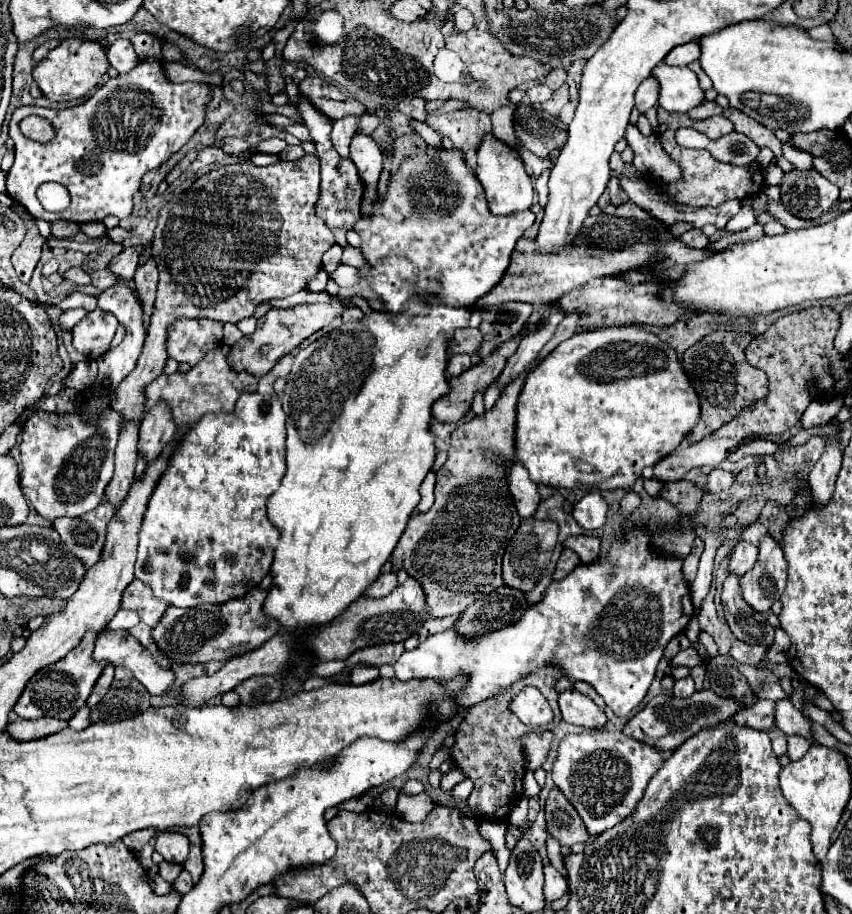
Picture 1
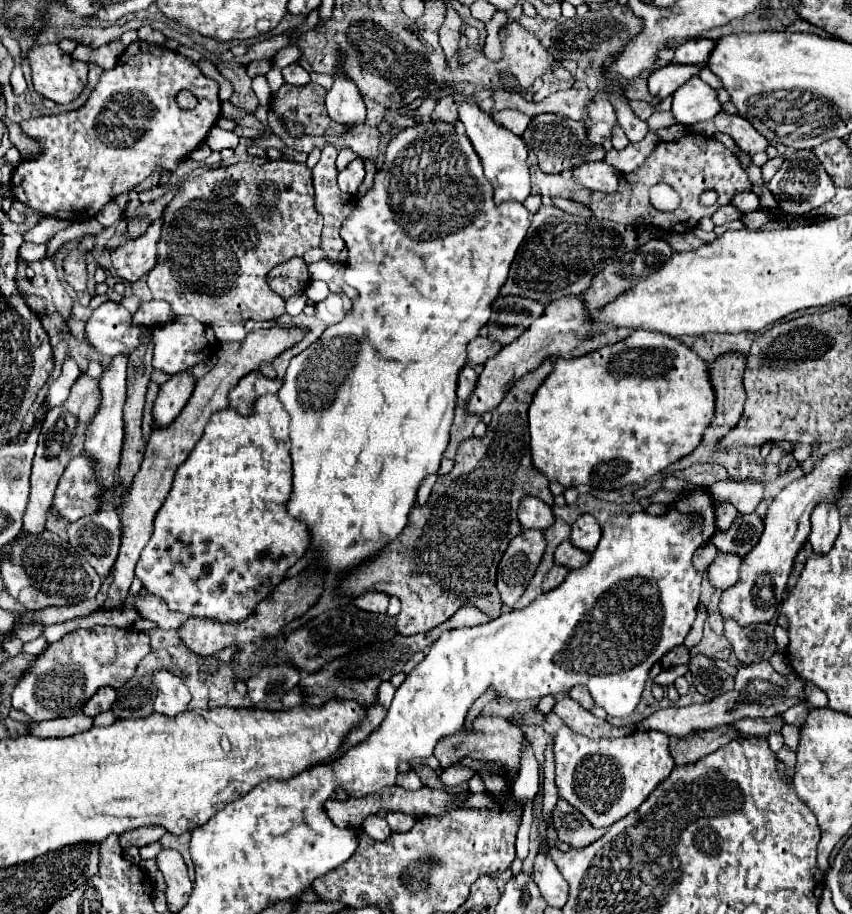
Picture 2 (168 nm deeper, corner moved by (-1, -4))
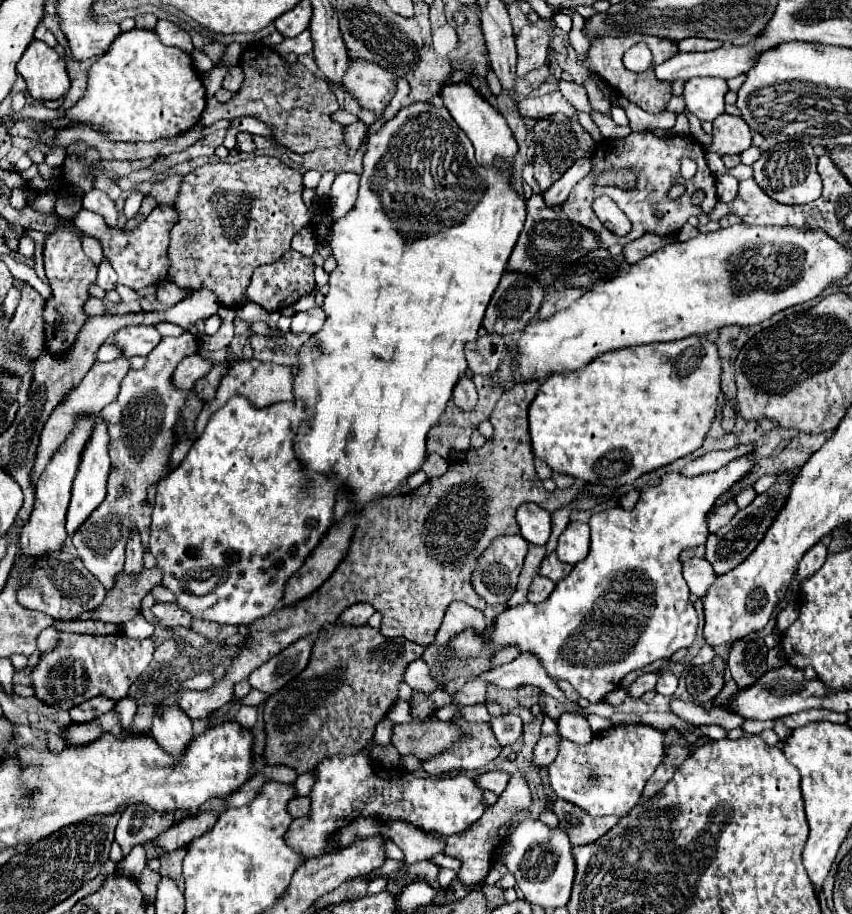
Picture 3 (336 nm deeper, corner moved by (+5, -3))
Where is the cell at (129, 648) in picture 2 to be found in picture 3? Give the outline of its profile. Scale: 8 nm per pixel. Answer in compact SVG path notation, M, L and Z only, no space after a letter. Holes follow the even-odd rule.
M60 634L58 644L42 652L40 662L30 672L34 696L56 710L70 710L92 696L108 696L122 700L130 684L150 664L154 642L150 638L136 640L126 634L118 636L88 636L88 634Z

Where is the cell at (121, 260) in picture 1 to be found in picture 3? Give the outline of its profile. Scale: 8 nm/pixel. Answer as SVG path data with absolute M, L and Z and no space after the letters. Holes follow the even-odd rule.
M156 206L150 216L138 224L134 230L122 230L122 228L108 228L104 218L100 214L94 214L86 208L82 208L76 218L74 218L74 226L80 228L84 234L100 240L104 256L110 260L114 272L118 274L118 282L132 288L132 290L140 290L144 286L156 284L158 276L164 276L168 270L168 232L172 228L172 224L176 222L176 212L172 206Z

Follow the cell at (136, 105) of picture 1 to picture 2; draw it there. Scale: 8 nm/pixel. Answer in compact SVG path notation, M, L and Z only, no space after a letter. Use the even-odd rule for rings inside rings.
M134 41L118 57L112 69L102 71L88 101L80 109L28 119L20 123L24 133L38 139L42 153L38 155L38 159L22 161L14 169L10 181L12 195L40 213L54 215L66 221L88 221L116 195L134 189L158 167L174 171L186 159L186 155L192 153L204 141L208 131L214 127L218 115L220 99L218 83L214 79L202 75L198 65L194 65L188 57L170 51L168 47ZM182 89L190 91L198 99L198 105L194 109L182 109L176 103L176 95Z

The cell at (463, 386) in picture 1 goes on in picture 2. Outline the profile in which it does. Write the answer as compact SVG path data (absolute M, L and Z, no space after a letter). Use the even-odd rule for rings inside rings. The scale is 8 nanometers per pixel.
M562 297L560 301L552 301L546 307L546 313L542 317L538 317L514 343L506 345L496 357L488 359L480 377L478 377L478 385L468 401L468 411L470 413L486 413L492 411L500 405L500 401L504 399L504 395L512 389L512 385L516 381L520 381L524 375L536 371L548 357L564 357L564 359L574 359L574 357L582 357L586 353L598 351L604 345L612 345L624 337L628 337L632 333L632 329L612 329L608 333L598 333L596 337L590 337L588 341L578 341L574 337L574 329L580 325L586 325L590 321L590 315L584 311L582 299L580 297Z

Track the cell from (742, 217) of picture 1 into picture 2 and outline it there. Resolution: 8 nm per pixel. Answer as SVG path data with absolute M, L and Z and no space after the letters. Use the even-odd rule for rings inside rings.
M742 191L742 193L736 193L736 197L732 199L732 205L740 213L750 213L758 209L758 197L752 191Z

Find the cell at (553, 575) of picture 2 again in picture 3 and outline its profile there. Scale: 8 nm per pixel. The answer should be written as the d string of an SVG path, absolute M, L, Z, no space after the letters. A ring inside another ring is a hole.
M534 576L534 580L532 580L532 586L530 586L530 590L528 590L528 602L534 602L534 604L538 604L538 602L544 602L550 594L552 594L552 590L554 590L554 582L552 580L546 580L544 576Z

